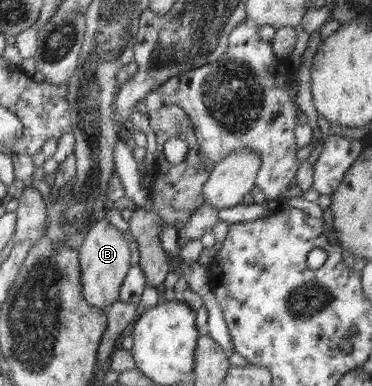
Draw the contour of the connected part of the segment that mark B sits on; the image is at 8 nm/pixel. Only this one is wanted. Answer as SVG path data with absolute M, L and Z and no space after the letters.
M107 218L100 219L91 226L91 231L78 249L78 258L83 295L93 307L105 311L119 299L121 284L132 266L130 253L129 244L122 233Z

